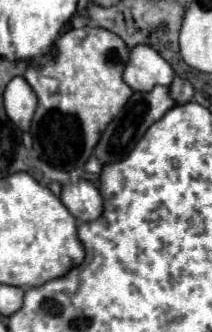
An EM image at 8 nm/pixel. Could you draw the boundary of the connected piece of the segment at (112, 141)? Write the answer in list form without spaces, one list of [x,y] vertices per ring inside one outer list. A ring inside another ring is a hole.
[[[154,87],[154,91],[150,93],[134,93],[130,97],[130,101],[126,103],[126,107],[116,115],[116,119],[112,119],[112,123],[108,123],[108,127],[104,129],[98,145],[94,147],[94,157],[102,163],[116,163],[116,159],[124,159],[124,155],[128,155],[132,151],[132,147],[140,141],[140,137],[144,135],[144,131],[158,121],[166,111],[170,111],[174,107],[174,101],[170,97],[170,91],[166,87]]]

